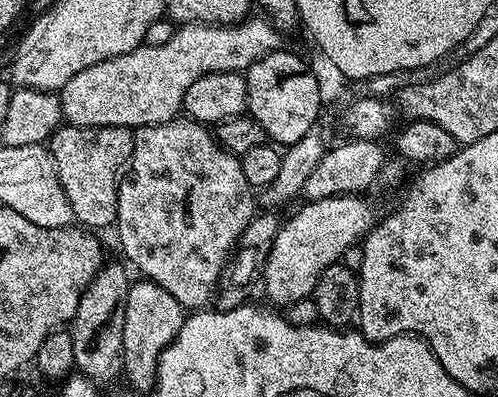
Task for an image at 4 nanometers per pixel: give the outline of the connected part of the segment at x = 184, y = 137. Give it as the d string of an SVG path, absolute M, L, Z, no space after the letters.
M177 118L161 124L145 124L143 128L135 129L132 159L127 165L126 175L121 179L120 193L118 194L118 214L116 215L114 232L120 235L120 248L124 251L125 256L123 259L133 269L136 267L140 271L141 277L152 280L158 286L162 286L162 290L174 294L174 298L178 298L178 302L185 310L207 309L217 295L220 278L224 274L224 265L228 263L230 253L239 244L240 237L247 232L249 222L254 219L252 196L254 196L254 192L248 187L246 174L242 174L240 157L233 152L226 151L216 140L215 135L199 120Z

